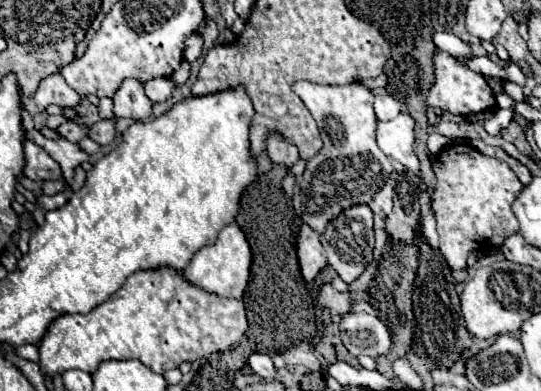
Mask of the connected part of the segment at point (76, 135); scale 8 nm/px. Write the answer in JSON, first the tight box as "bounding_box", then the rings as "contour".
{"bounding_box":[56,121,86,143],"contour":[[[72,121],[62,123],[56,131],[60,133],[60,137],[64,137],[64,139],[68,139],[68,141],[72,141],[72,143],[74,143],[74,141],[80,141],[82,137],[86,137],[86,127],[76,125],[76,123],[72,123]]]}

